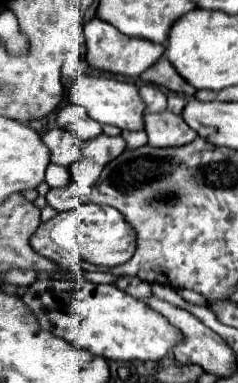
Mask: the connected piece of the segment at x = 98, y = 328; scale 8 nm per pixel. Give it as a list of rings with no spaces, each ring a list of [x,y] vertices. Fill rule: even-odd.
[[[44,279],[34,281],[22,301],[38,317],[44,331],[50,331],[74,347],[108,361],[160,361],[182,339],[180,333],[160,317],[160,313],[114,285],[96,285],[74,279]]]

